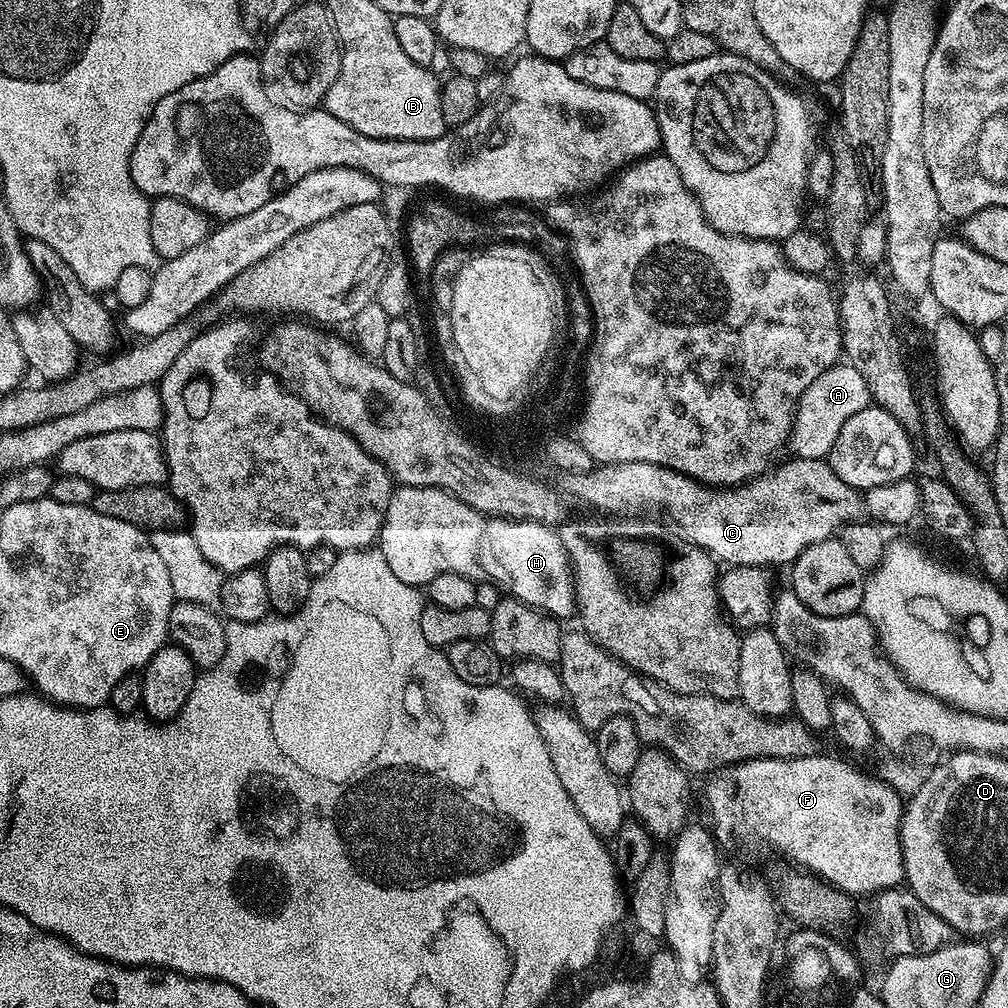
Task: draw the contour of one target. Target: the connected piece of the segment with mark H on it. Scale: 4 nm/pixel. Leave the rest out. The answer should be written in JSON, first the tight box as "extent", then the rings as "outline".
{"extent":[378,487,578,622],"outline":[[[397,487],[386,506],[378,550],[396,577],[413,586],[426,586],[438,578],[438,574],[462,574],[477,582],[492,582],[497,579],[495,576],[504,575],[508,576],[508,581],[502,584],[502,588],[511,599],[531,604],[539,612],[561,622],[567,621],[567,616],[575,617],[578,612],[572,563],[568,561],[560,533],[555,527],[533,520],[502,520],[484,516],[442,488]]]}

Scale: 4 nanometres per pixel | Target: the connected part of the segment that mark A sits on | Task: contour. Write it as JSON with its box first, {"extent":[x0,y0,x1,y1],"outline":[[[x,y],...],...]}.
{"extent":[787,362,873,460],"outline":[[[838,362],[830,370],[818,377],[802,394],[796,406],[796,416],[792,419],[792,434],[788,437],[787,447],[792,448],[791,455],[796,458],[814,458],[823,460],[830,454],[834,446],[834,438],[838,438],[838,430],[858,410],[869,407],[873,403],[870,390],[866,386],[866,378],[847,362]]]}

